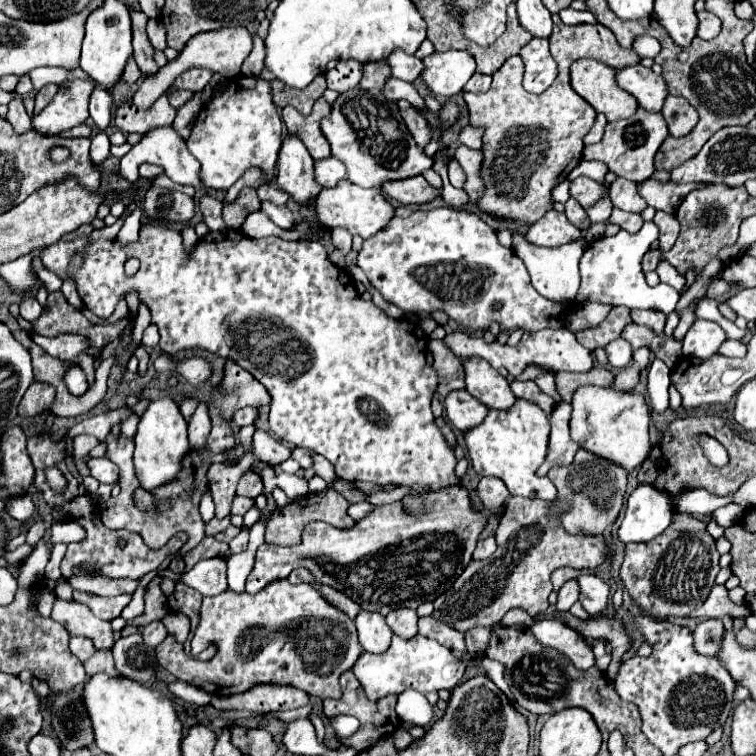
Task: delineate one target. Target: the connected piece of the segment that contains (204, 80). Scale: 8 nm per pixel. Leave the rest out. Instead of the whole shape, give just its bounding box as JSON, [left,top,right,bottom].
[172,68,212,92]

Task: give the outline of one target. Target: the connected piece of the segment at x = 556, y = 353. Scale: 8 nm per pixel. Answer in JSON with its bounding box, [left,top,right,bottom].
[444,328,594,376]

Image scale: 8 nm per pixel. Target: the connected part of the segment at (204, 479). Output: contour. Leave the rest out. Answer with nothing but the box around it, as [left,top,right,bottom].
[100,432,210,554]

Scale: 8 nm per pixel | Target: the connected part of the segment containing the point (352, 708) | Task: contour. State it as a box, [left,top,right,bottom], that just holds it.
[322,670,400,752]

